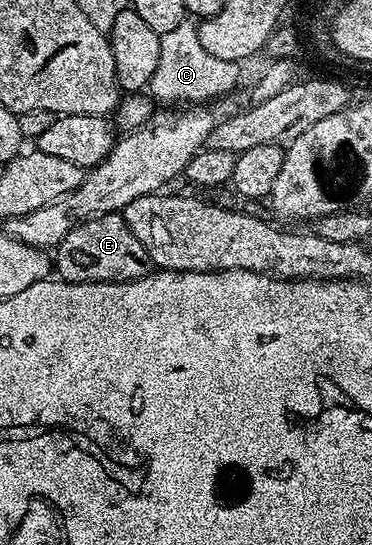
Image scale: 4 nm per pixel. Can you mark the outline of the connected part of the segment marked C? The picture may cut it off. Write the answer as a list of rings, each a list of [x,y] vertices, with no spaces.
[[[194,21],[182,22],[177,24],[177,28],[173,28],[173,32],[161,34],[159,43],[161,56],[157,60],[157,72],[153,72],[153,80],[149,87],[152,99],[195,104],[230,95],[227,93],[238,84],[240,63],[220,60],[218,56],[205,52]]]

